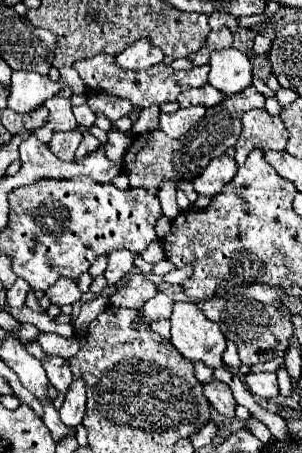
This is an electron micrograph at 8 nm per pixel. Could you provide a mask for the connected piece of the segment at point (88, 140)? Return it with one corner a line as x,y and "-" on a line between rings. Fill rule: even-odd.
85,133
83,135
83,141
81,141
81,145
79,145
79,149
77,149
77,153
75,153
75,161
83,161
89,153
93,153
93,151
97,151
99,149
99,141
93,137
93,135
89,135
89,133

